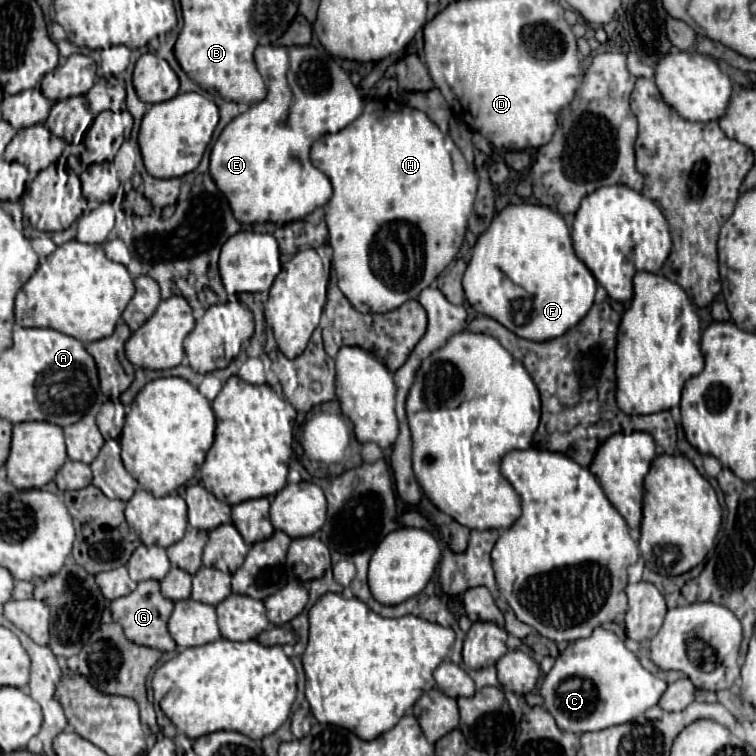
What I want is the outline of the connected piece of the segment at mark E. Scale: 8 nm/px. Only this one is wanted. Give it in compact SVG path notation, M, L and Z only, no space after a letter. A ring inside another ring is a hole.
M257 46L254 62L257 64L259 74L267 82L267 96L262 102L252 105L245 114L239 114L225 126L225 130L221 132L211 150L211 166L209 166L211 178L215 180L219 190L227 196L233 216L241 224L255 224L255 222L287 224L291 220L303 220L317 206L327 204L331 198L329 178L321 170L313 168L309 159L312 144L327 132L339 132L341 128L351 124L363 112L365 102L359 96L353 82L349 80L349 74L323 48Z

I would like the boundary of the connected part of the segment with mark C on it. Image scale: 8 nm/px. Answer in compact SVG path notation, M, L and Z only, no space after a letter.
M595 628L589 638L571 642L559 654L541 684L541 696L561 730L583 734L635 720L659 702L665 688L667 682L647 672L613 632Z

